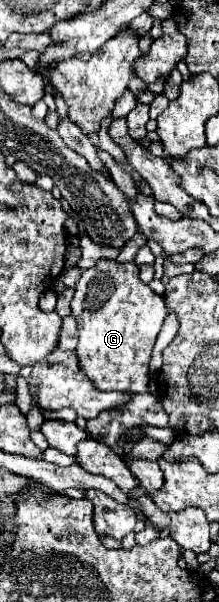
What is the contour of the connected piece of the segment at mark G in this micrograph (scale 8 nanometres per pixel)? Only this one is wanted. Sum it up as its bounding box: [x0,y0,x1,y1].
[71,259,167,393]

